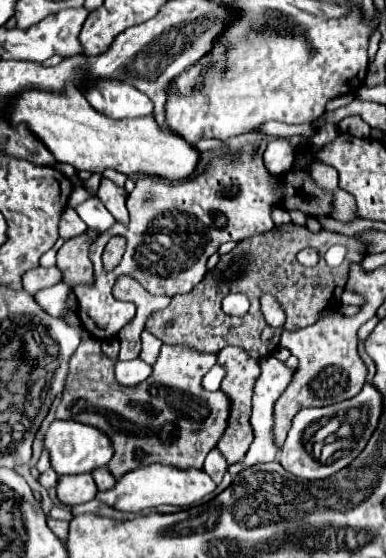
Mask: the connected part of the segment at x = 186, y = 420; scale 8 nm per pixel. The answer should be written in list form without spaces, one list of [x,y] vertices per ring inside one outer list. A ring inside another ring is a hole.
[[[83,332],[79,348],[69,358],[69,374],[67,374],[63,394],[61,394],[57,410],[55,410],[55,418],[91,424],[91,426],[99,428],[103,434],[107,434],[115,448],[115,454],[109,460],[107,468],[117,480],[123,474],[131,472],[133,468],[141,468],[141,466],[149,466],[149,464],[177,466],[181,470],[203,468],[205,456],[215,448],[219,436],[223,434],[223,430],[227,426],[227,418],[229,418],[229,400],[225,398],[225,394],[205,392],[201,388],[201,378],[213,366],[215,366],[215,354],[201,354],[197,350],[185,350],[179,346],[163,346],[157,364],[153,366],[151,378],[133,388],[127,388],[115,380],[113,362],[107,356],[103,356],[99,340],[91,338],[89,332]],[[161,386],[166,387],[170,392],[174,391],[173,394],[165,394],[165,390]],[[175,392],[183,392],[183,396],[193,395],[193,398],[183,398],[181,394],[177,398]]]

